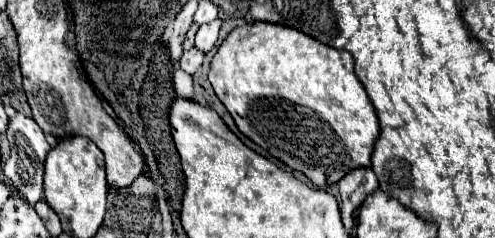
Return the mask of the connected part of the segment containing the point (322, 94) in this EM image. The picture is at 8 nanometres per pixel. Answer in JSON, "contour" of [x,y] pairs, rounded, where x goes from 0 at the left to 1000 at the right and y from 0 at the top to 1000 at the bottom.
{"contour":[[[509,92],[473,118],[457,151],[428,244],[420,336],[485,555],[578,697],[614,723],[634,782],[671,782],[707,714],[747,697],[752,622],[768,571],[768,513],[764,479],[756,479],[756,437],[715,311],[707,218],[675,210],[582,109]]]}

